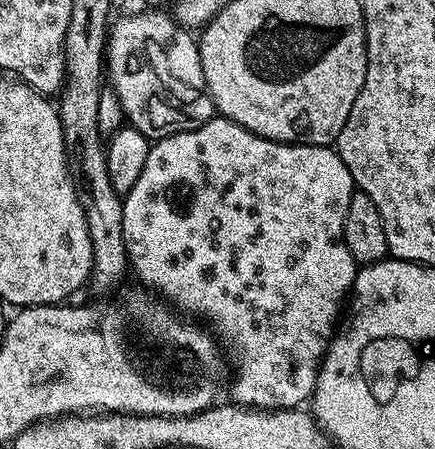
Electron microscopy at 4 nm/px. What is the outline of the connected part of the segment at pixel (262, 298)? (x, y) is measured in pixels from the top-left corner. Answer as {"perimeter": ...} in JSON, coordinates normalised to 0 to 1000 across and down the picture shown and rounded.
{"perimeter":[[[490,256],[464,283],[370,305],[343,321],[336,363],[326,372],[326,390],[317,390],[317,408],[308,408],[301,425],[280,439],[280,523],[290,532],[294,586],[333,637],[366,648],[416,690],[471,697],[492,722],[508,724],[524,739],[524,751],[543,775],[543,795],[552,802],[552,815],[545,822],[540,815],[538,851],[529,862],[529,884],[533,875],[531,891],[540,900],[584,911],[678,911],[697,904],[726,869],[736,811],[745,806],[754,766],[772,748],[777,717],[786,706],[782,686],[789,679],[793,686],[823,606],[818,579],[805,568],[791,539],[795,461],[805,461],[811,428],[805,381],[795,363],[786,363],[770,330],[749,323],[655,323],[651,314],[595,305],[566,283],[503,256]]]}

